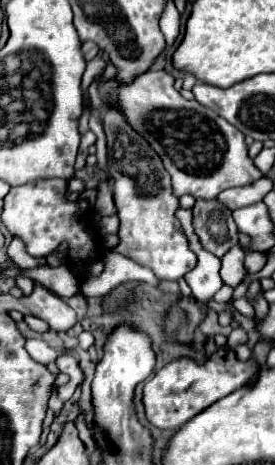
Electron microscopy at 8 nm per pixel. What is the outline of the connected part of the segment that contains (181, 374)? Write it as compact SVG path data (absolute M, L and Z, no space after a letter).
M221 347L217 353L213 353L205 365L197 365L191 359L177 359L169 365L165 365L161 371L153 375L143 387L143 405L147 419L159 427L159 429L179 429L185 425L185 421L193 419L201 411L205 411L215 401L227 397L235 389L241 389L247 385L253 375L259 371L259 367L253 361L239 361L235 353L229 347Z

